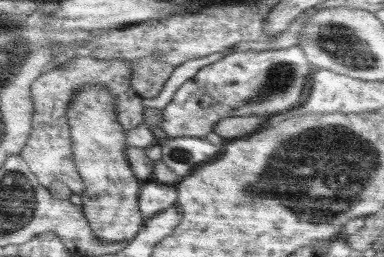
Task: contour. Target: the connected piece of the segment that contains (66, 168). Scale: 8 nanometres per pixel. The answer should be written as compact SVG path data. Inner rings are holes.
M83 54L60 67L44 71L32 82L32 86L30 86L30 99L32 99L32 107L34 107L32 129L26 145L19 154L24 158L42 187L47 188L51 183L62 181L73 193L81 194L84 191L84 182L78 173L76 162L72 159L72 136L70 136L70 126L66 115L70 101L76 97L76 91L80 91L82 87L100 85L104 89L110 89L112 99L114 99L116 117L118 117L118 123L122 125L122 129L132 129L142 122L143 97L136 94L130 85L132 67L128 63L120 63L120 61L124 61L124 59L102 61L102 59L94 59L90 55Z

